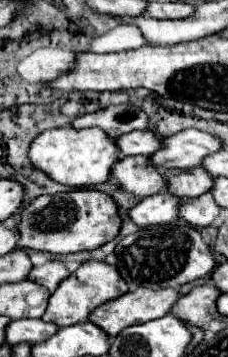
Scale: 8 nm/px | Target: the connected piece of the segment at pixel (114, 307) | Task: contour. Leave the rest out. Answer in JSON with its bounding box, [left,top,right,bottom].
[87,289,179,337]

